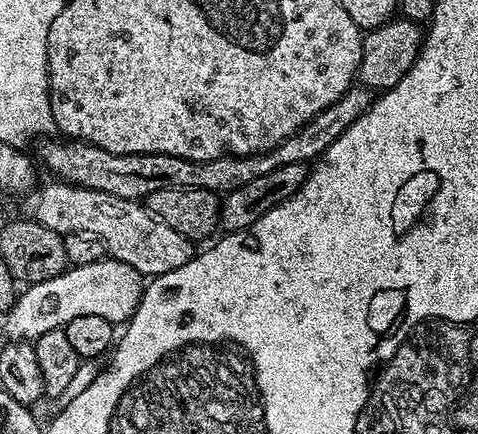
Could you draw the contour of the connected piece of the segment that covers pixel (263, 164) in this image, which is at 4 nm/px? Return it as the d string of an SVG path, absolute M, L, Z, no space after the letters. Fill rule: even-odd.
M351 87L347 93L340 95L336 103L324 107L304 127L300 127L291 137L286 137L274 149L266 153L253 153L247 157L221 157L207 161L180 159L176 155L160 155L159 153L133 153L120 155L112 151L104 151L86 141L73 139L46 139L41 142L42 161L51 169L55 178L79 189L104 191L108 195L120 195L120 199L141 202L152 191L168 191L169 189L191 189L192 191L208 191L225 195L244 187L244 183L252 183L259 175L268 175L268 171L276 171L276 167L288 163L313 163L321 158L329 147L364 111L368 111L372 100L371 90L365 87Z

